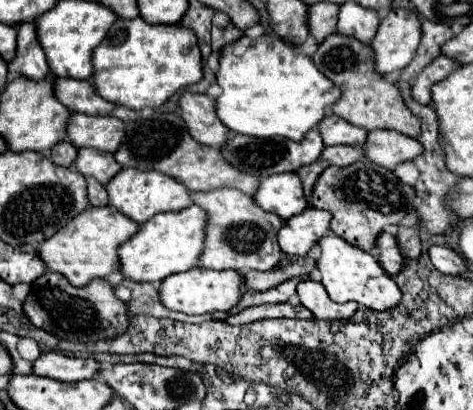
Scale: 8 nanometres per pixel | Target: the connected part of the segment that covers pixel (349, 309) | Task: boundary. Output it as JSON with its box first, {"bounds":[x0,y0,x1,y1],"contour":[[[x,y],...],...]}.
{"bounds":[298,280,358,320],"contour":[[[302,280],[298,284],[298,296],[302,306],[312,310],[314,316],[322,320],[344,320],[344,318],[350,318],[358,310],[356,302],[344,302],[344,304],[334,302],[328,296],[326,288],[314,280]]]}

